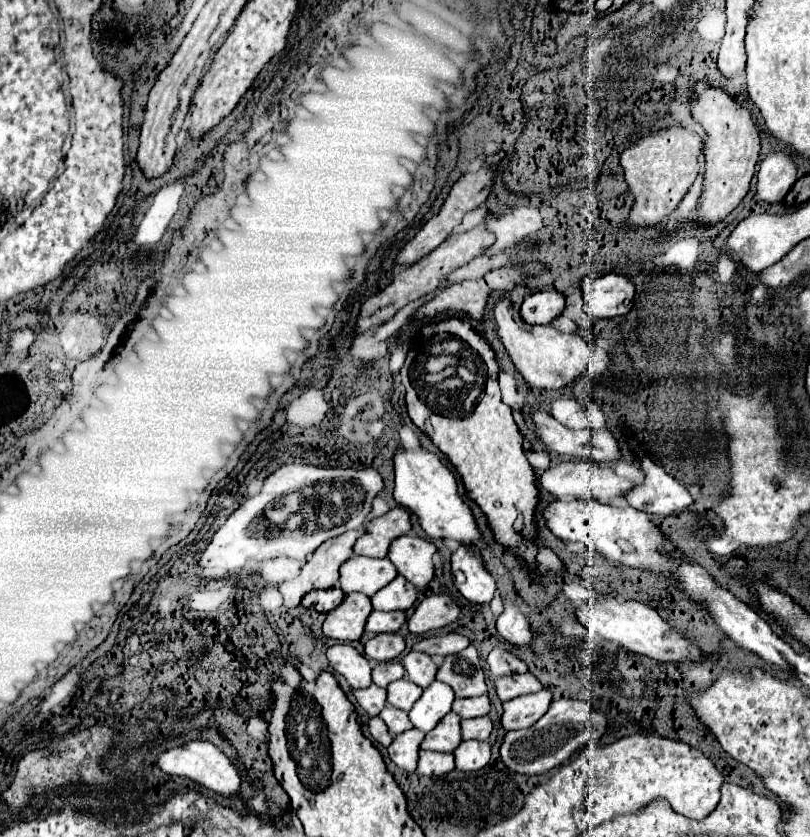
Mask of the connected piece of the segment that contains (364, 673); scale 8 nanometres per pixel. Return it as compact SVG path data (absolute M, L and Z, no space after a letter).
M333 645L327 651L327 659L333 669L349 681L353 689L363 689L371 685L371 665L355 647Z

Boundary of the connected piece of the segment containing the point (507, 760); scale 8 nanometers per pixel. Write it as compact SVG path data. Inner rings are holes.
M555 699L549 711L529 729L509 731L501 745L501 761L507 769L523 775L545 773L563 761L567 761L575 751L585 747L591 739L599 737L607 729L607 717L595 711L587 701L579 699Z

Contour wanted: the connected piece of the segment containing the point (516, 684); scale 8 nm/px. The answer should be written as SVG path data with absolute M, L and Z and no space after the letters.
M513 673L513 675L505 675L505 677L497 677L495 689L497 689L499 699L507 701L507 699L513 699L519 695L537 693L539 689L543 689L543 685L531 673Z

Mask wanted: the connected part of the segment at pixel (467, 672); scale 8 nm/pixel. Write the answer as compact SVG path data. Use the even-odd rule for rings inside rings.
M469 645L461 653L447 655L443 665L439 667L437 679L451 685L457 697L477 697L487 693L483 669L473 645Z

